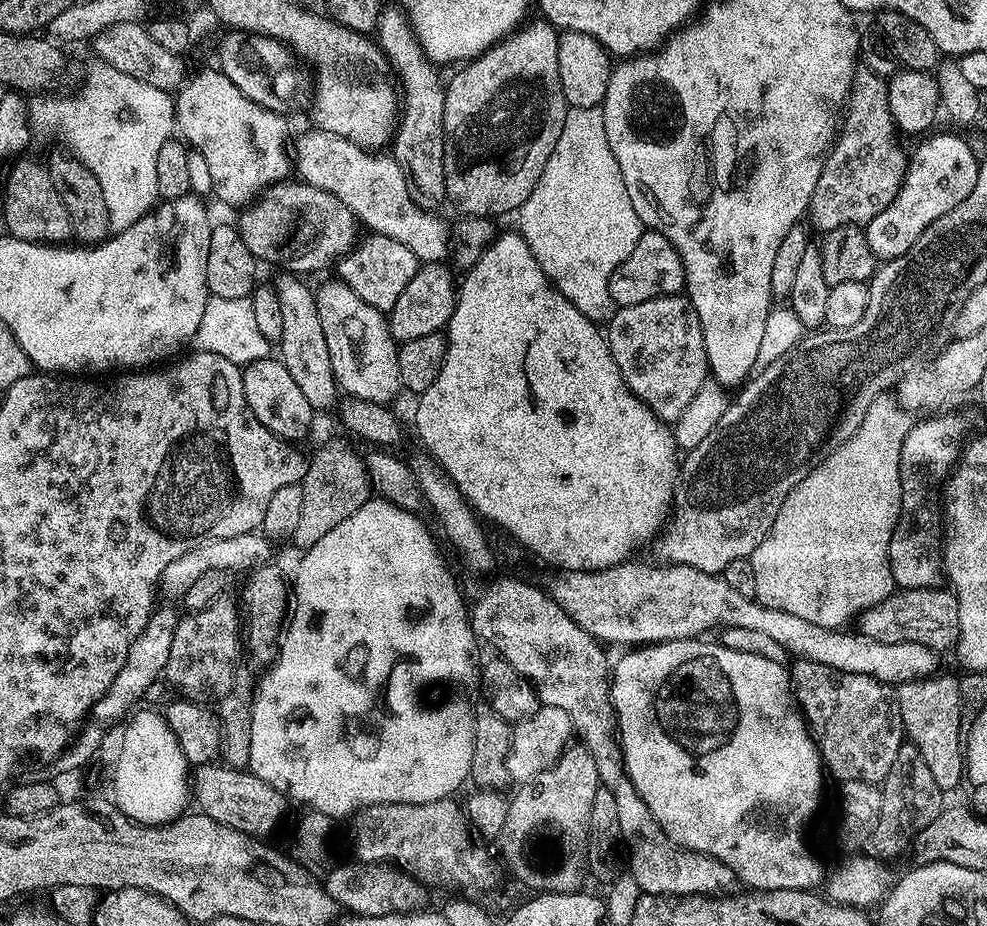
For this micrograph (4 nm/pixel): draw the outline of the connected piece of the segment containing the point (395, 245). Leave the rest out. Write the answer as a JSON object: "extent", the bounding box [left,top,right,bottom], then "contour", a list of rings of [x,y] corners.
{"extent":[338,234,418,314],"contour":[[[368,234],[353,247],[346,256],[340,257],[338,261],[339,279],[343,280],[354,294],[358,294],[361,304],[374,306],[374,310],[385,314],[394,310],[394,302],[398,302],[402,290],[410,283],[410,278],[414,278],[418,261],[402,242],[394,242],[394,238]]]}

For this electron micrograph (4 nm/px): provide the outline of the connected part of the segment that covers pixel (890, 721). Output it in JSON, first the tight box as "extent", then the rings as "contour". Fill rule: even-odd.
{"extent":[790,659,966,790],"contour":[[[797,659],[790,668],[795,703],[808,721],[808,730],[816,741],[827,771],[831,775],[833,772],[837,781],[857,780],[883,785],[886,774],[890,774],[890,766],[894,766],[894,758],[898,758],[900,745],[907,740],[920,751],[938,786],[949,790],[962,784],[966,776],[962,747],[962,701],[960,680],[952,676],[939,676],[895,685],[900,724],[908,735],[904,736],[896,721],[892,700],[888,697],[889,689],[873,677],[846,674],[830,666],[822,666],[822,662],[801,659]]]}

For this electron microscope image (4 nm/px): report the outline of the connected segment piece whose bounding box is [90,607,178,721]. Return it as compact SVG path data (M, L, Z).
M160 607L153 611L152 617L146 622L142 634L134 638L126 658L122 662L122 668L110 686L104 692L104 695L97 700L92 708L91 715L96 715L100 720L120 720L123 721L139 705L139 700L147 694L152 688L152 683L158 681L164 675L166 658L170 658L170 642L174 642L174 630L178 612L172 608Z

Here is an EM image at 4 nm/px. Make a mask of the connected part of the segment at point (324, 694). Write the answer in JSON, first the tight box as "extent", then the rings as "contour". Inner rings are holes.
{"extent":[248,498,478,818],"contour":[[[371,498],[360,509],[355,510],[350,518],[329,530],[314,546],[310,547],[300,556],[300,565],[296,568],[296,580],[294,576],[294,603],[290,608],[290,619],[280,638],[280,653],[276,655],[276,661],[268,671],[259,677],[256,684],[256,697],[254,698],[254,710],[252,711],[252,721],[250,722],[250,758],[248,768],[257,776],[262,778],[262,782],[270,782],[278,791],[283,792],[289,801],[305,804],[305,809],[313,812],[321,812],[333,818],[345,816],[351,817],[360,811],[361,808],[369,808],[375,804],[417,804],[418,802],[434,802],[435,800],[446,800],[457,795],[456,791],[463,786],[464,780],[469,779],[472,770],[472,759],[474,758],[474,707],[468,701],[468,683],[473,683],[478,672],[478,660],[476,664],[476,644],[478,637],[470,619],[470,608],[464,605],[464,596],[460,593],[460,588],[456,585],[456,580],[452,577],[452,572],[448,569],[448,564],[444,561],[444,556],[440,553],[440,548],[436,545],[436,540],[432,537],[432,532],[416,517],[415,511],[407,508],[400,508],[396,504],[390,503],[383,498]]]}

